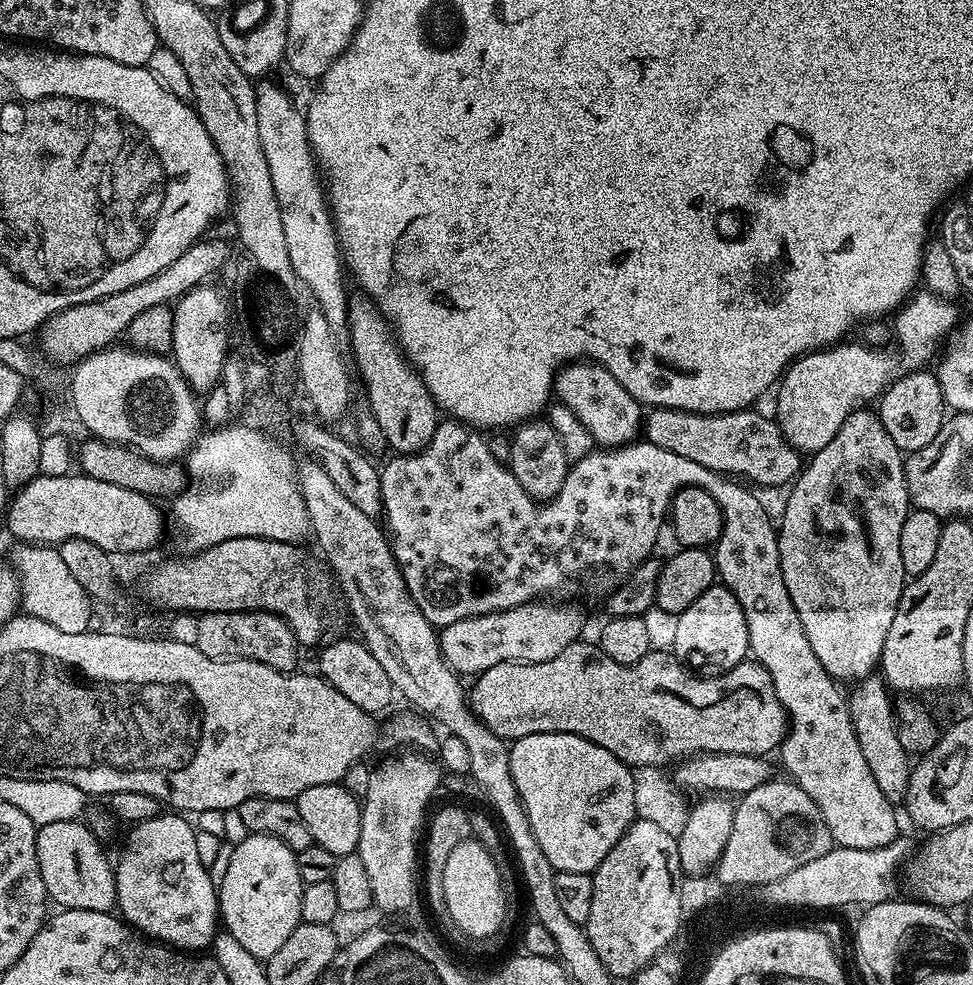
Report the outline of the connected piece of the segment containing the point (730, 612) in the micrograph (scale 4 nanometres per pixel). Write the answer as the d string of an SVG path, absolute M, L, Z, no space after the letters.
M713 586L706 589L685 612L679 613L675 620L676 629L672 632L671 647L675 655L689 665L708 663L712 667L709 669L727 670L749 655L744 611L729 588Z

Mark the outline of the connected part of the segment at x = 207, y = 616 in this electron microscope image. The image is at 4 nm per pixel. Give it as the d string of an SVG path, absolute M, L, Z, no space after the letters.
M205 612L198 619L198 642L195 645L202 650L202 654L215 660L253 660L279 672L292 672L300 660L301 652L292 628L283 616L276 616L272 612Z

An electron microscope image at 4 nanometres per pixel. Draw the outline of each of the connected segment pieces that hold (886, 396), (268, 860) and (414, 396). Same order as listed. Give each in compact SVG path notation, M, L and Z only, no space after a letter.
M910 370L906 376L898 376L878 400L878 415L882 426L905 454L922 450L922 446L930 446L930 442L934 442L934 434L938 434L946 419L944 391L939 375L935 371L924 371L928 370Z
M245 835L245 840L228 856L228 865L224 868L224 877L218 880L218 916L223 927L242 946L242 950L250 950L254 958L267 962L282 947L282 942L294 934L294 930L302 922L302 890L304 883L298 878L298 862L296 853L273 836Z
M351 293L348 304L349 345L366 390L369 413L383 430L384 441L397 455L422 451L440 423L436 404L428 387L404 355L392 326L367 293Z

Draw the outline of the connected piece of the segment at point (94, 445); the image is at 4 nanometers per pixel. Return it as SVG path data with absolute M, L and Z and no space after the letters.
M87 438L78 444L78 468L85 476L98 478L98 482L110 482L110 486L126 486L143 496L175 498L186 487L186 472L179 463L152 460L127 444L116 444L112 440Z

